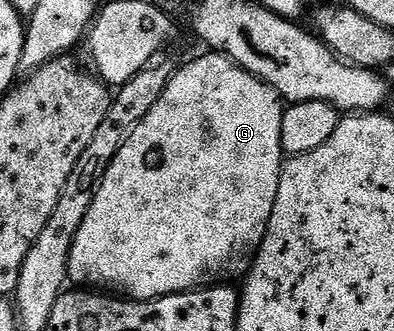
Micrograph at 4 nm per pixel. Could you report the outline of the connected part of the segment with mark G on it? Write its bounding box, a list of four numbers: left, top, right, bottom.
[68,51,286,300]

